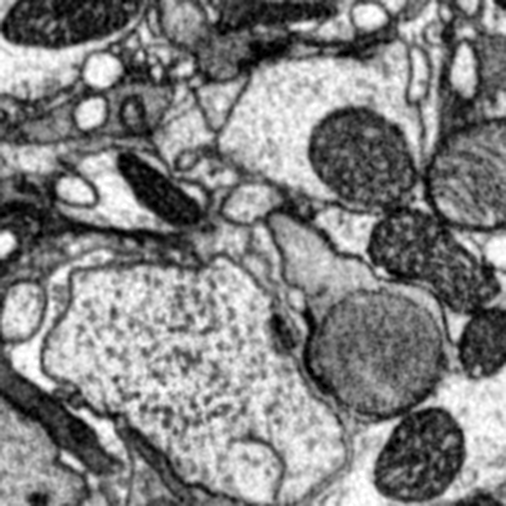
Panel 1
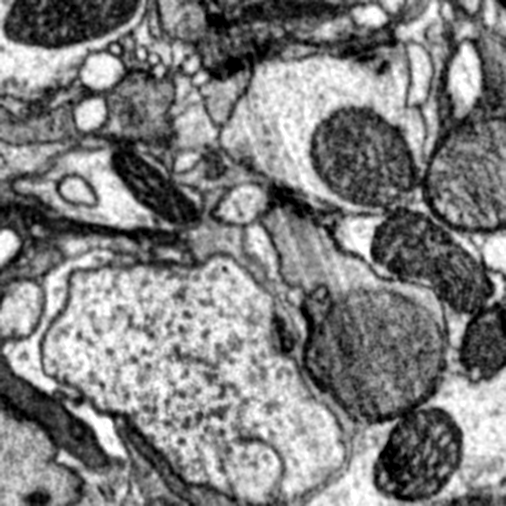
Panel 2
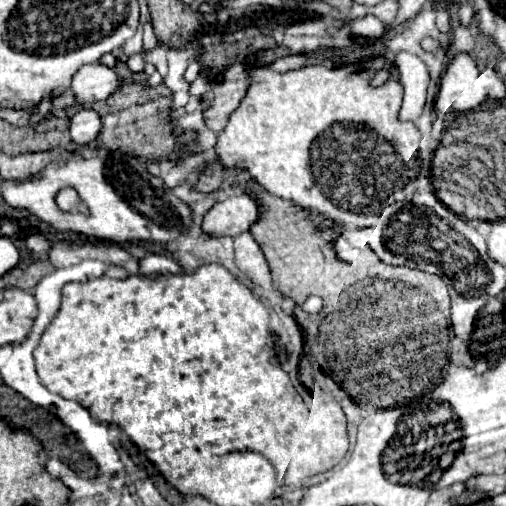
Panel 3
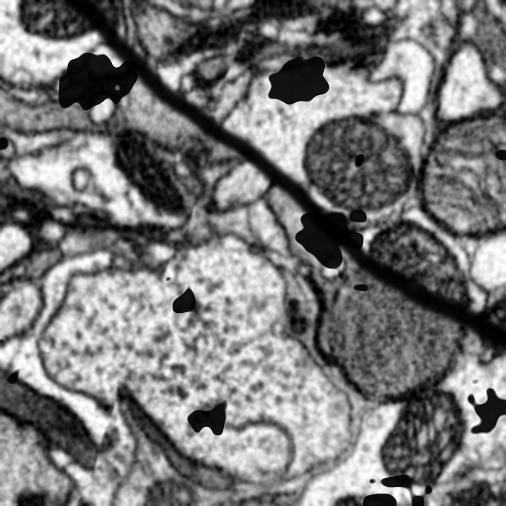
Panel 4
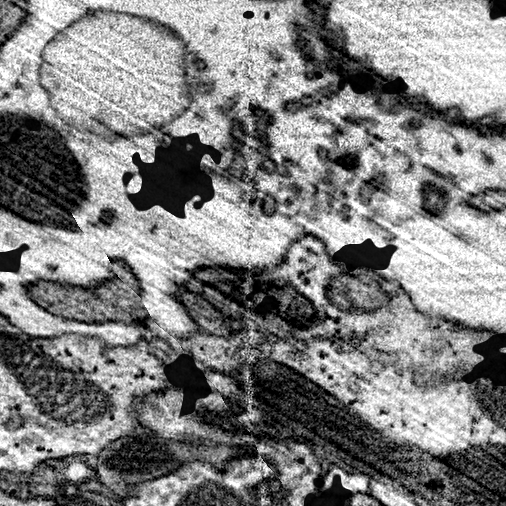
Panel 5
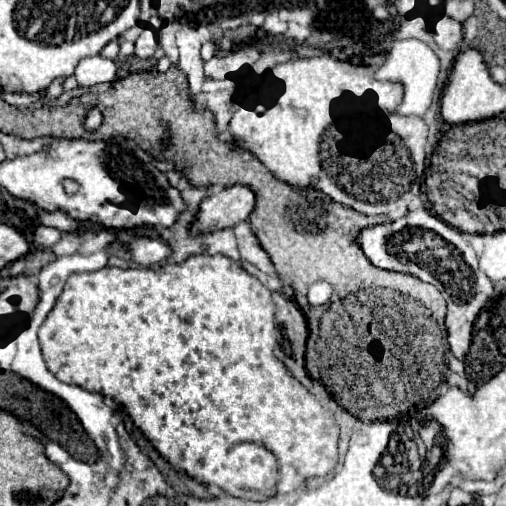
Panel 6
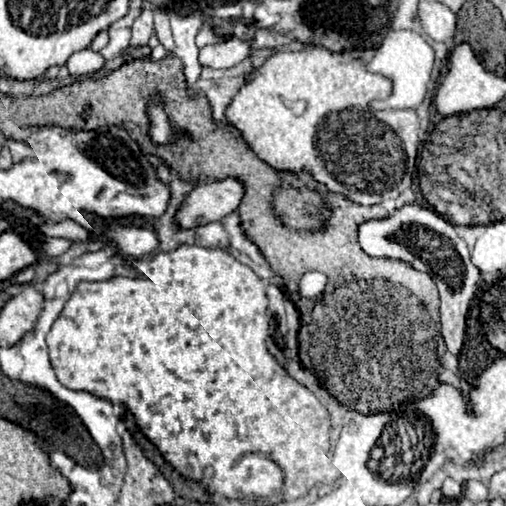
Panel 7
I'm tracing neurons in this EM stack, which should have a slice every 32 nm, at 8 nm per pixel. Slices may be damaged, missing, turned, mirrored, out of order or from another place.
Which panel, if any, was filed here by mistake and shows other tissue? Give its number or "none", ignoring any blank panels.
5

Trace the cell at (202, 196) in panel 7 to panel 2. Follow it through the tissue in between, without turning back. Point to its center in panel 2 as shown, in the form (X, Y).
(242, 205)

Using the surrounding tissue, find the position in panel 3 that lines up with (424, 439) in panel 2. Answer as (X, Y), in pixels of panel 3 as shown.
(430, 428)

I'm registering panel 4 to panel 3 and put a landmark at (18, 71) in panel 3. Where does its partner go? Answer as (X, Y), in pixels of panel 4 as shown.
(33, 53)

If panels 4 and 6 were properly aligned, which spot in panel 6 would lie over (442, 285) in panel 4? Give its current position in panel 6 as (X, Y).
(453, 275)

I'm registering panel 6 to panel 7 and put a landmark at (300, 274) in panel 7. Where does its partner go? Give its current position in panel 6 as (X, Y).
(308, 283)

